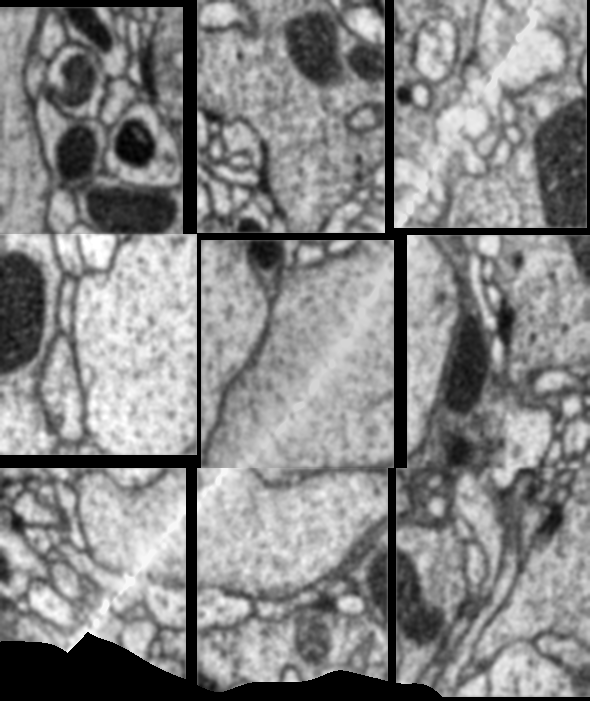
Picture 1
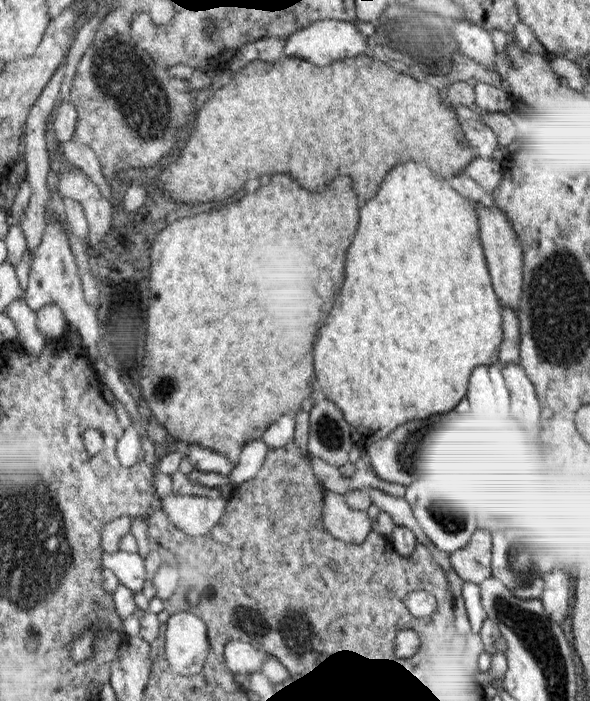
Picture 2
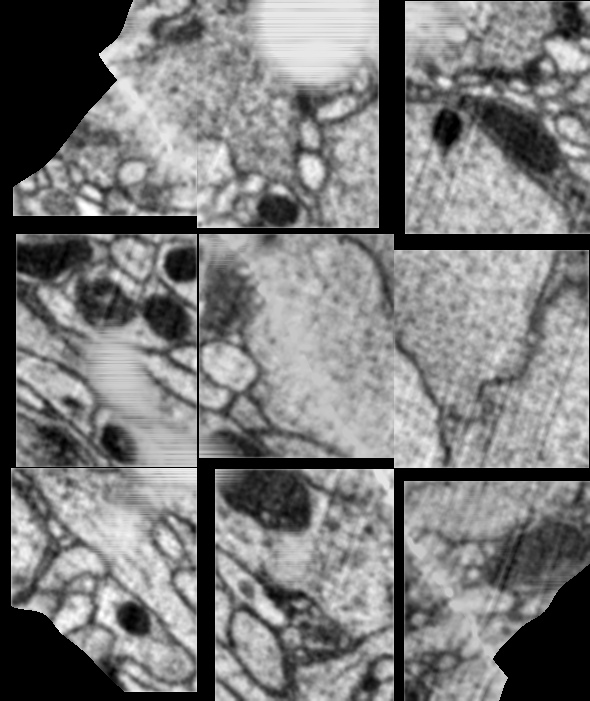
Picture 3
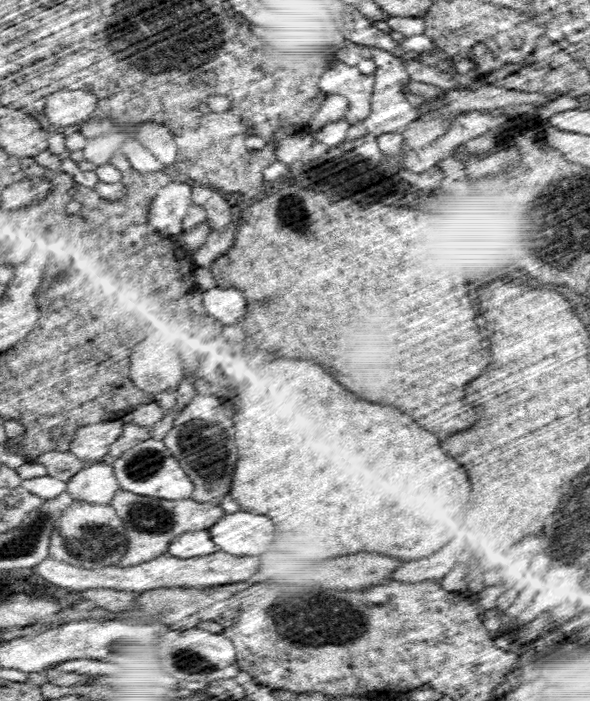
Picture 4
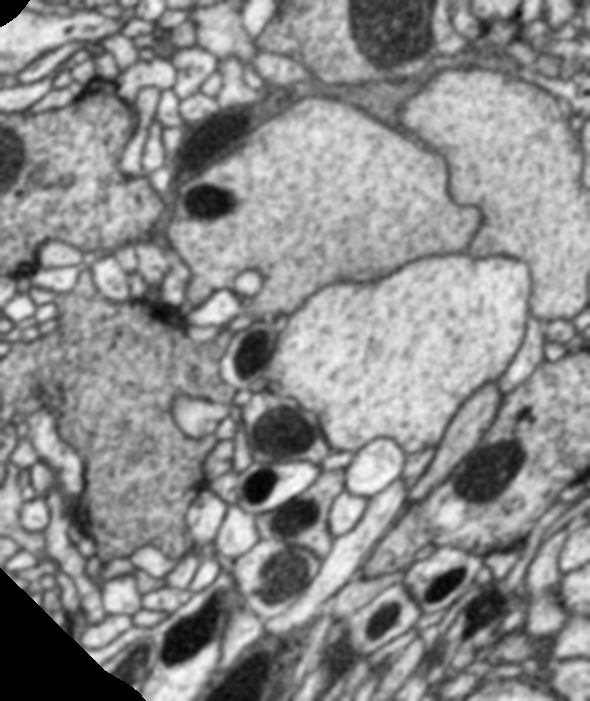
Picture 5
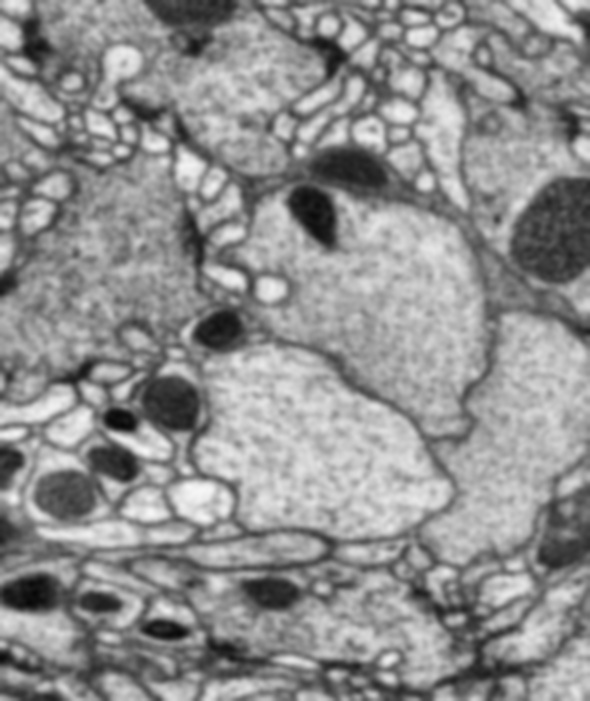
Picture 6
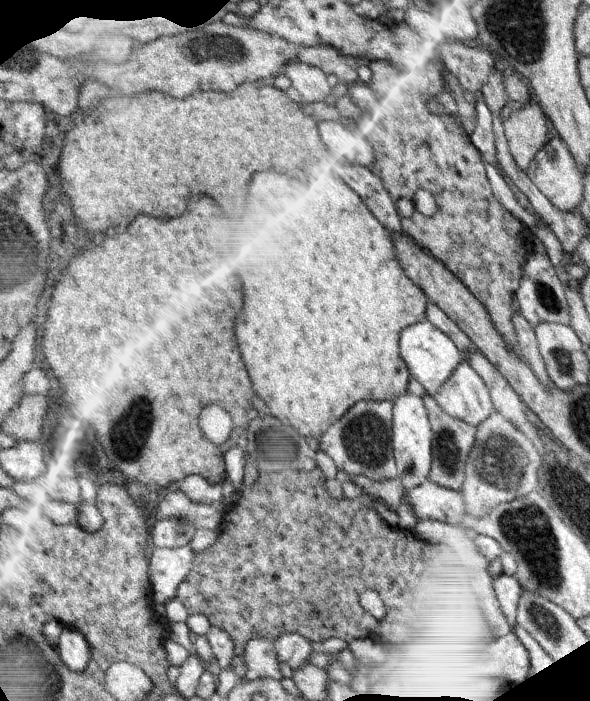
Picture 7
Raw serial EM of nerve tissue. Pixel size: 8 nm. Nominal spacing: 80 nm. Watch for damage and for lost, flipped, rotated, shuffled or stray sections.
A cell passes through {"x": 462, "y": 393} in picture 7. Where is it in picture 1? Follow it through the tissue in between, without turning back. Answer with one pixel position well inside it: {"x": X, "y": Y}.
{"x": 62, "y": 214}

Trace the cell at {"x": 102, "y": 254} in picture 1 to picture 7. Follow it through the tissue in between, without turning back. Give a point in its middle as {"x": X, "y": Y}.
{"x": 431, "y": 357}

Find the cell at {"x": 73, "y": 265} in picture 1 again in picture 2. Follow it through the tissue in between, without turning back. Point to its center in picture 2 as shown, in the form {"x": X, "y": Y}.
{"x": 525, "y": 407}

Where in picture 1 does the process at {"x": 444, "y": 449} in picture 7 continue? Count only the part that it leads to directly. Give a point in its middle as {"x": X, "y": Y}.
{"x": 73, "y": 149}

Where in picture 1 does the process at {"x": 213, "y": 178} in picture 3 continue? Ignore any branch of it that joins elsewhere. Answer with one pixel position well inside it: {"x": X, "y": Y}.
{"x": 237, "y": 137}

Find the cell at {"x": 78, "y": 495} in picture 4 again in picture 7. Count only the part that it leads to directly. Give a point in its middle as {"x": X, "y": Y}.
{"x": 427, "y": 500}

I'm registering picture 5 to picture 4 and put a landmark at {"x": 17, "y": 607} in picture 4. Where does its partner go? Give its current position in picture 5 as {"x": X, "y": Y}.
{"x": 276, "y": 679}

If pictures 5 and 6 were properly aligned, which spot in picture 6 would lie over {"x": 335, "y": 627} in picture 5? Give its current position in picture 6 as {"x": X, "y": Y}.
{"x": 56, "y": 570}

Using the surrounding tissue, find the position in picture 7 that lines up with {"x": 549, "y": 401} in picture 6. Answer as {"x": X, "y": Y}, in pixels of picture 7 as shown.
{"x": 124, "y": 152}

